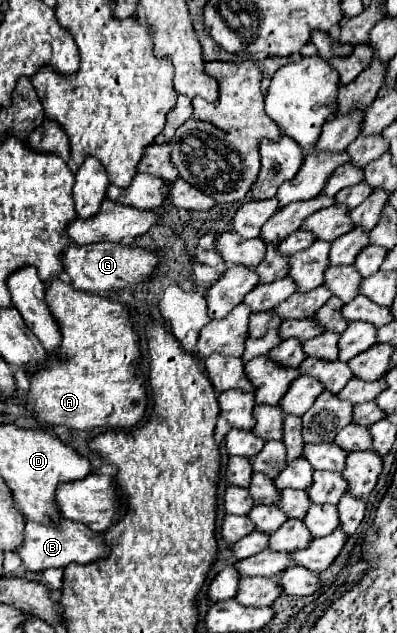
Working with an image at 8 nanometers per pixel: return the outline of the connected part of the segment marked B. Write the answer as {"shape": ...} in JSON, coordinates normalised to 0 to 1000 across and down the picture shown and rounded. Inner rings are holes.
{"shape":[[[154,818],[149,831],[134,825],[118,831],[93,825],[68,825],[63,853],[58,863],[43,869],[43,875],[58,882],[63,897],[83,904],[108,904],[118,897],[164,897],[179,888],[224,891],[224,885],[259,885],[264,878],[275,878],[275,863],[264,863],[259,844],[224,837],[214,828]]]}

